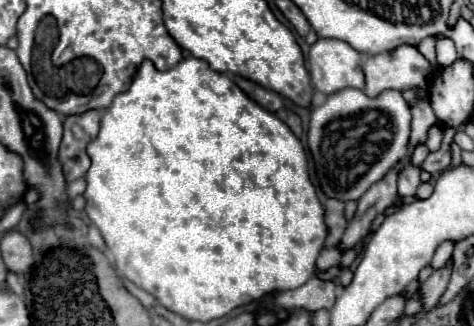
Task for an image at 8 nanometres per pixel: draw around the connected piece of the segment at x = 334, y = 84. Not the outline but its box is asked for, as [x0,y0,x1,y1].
[308,38,364,94]

